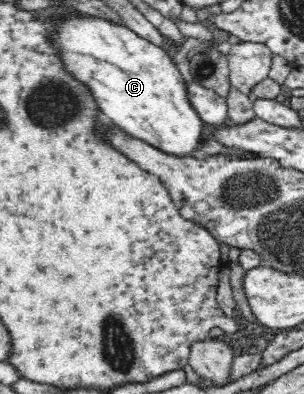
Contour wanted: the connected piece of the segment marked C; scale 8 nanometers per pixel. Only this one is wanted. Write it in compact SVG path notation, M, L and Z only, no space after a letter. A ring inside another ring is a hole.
M68 16L58 21L55 42L58 44L57 48L60 48L66 70L72 72L92 91L100 114L107 122L124 131L126 135L142 140L170 155L201 156L198 148L203 143L200 136L204 122L187 98L188 82L182 77L166 49L138 36L126 25L114 24L102 17L93 16Z

